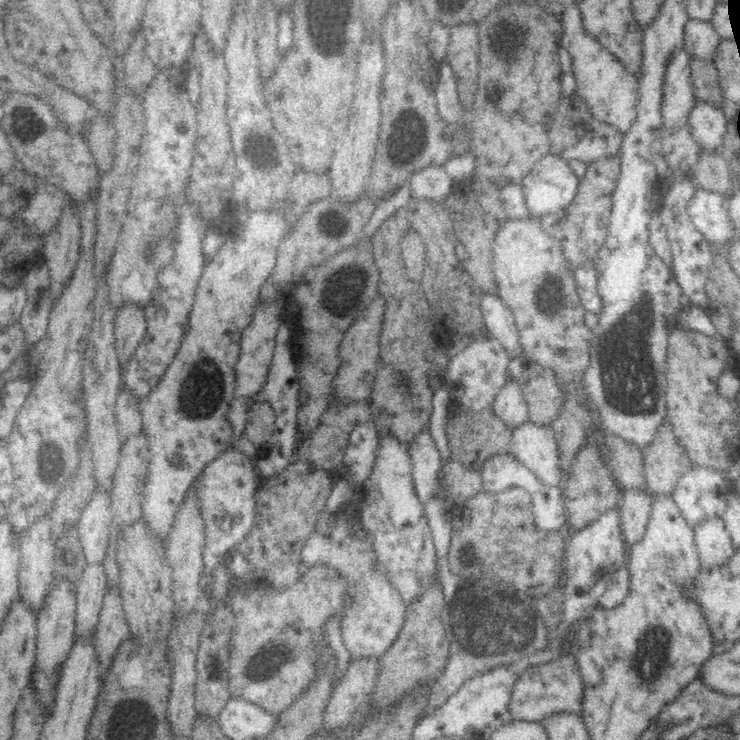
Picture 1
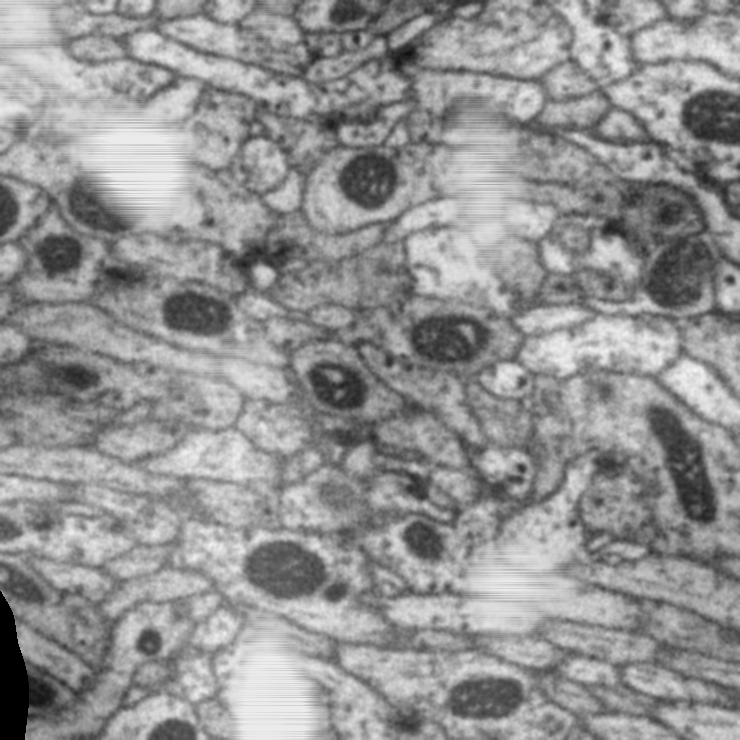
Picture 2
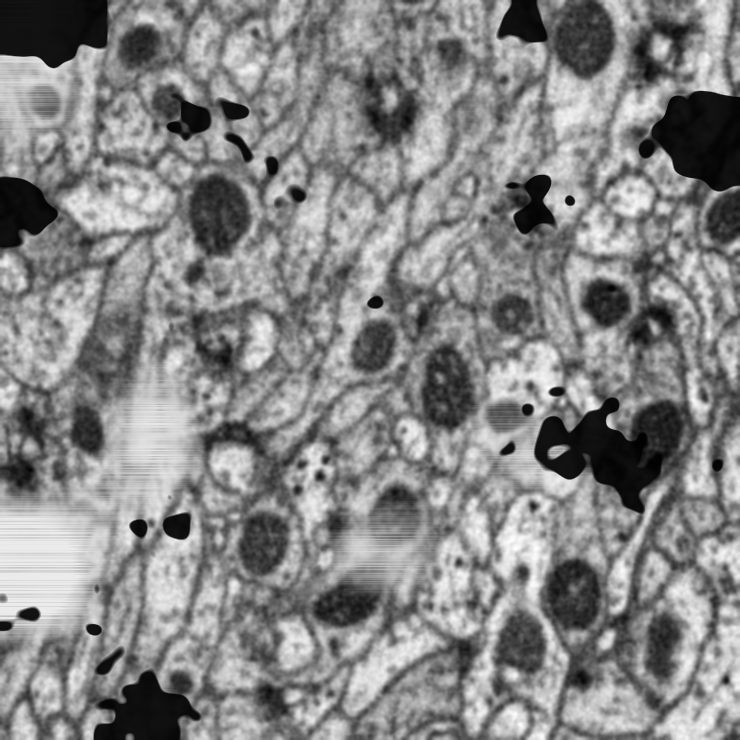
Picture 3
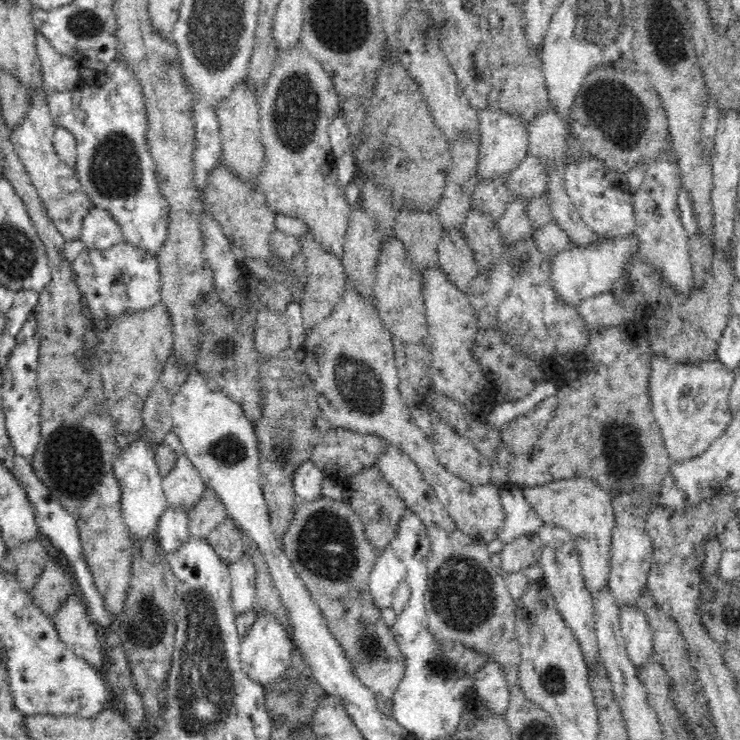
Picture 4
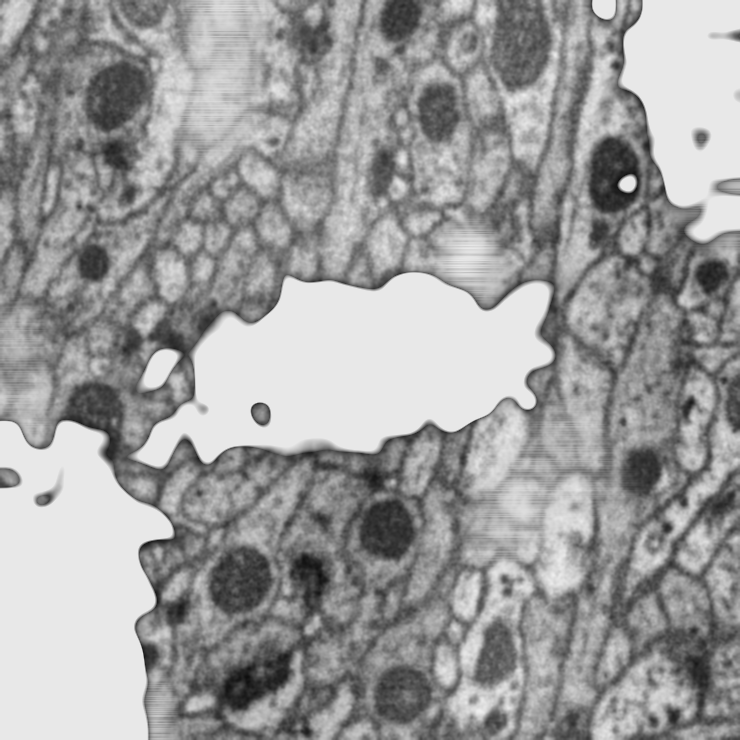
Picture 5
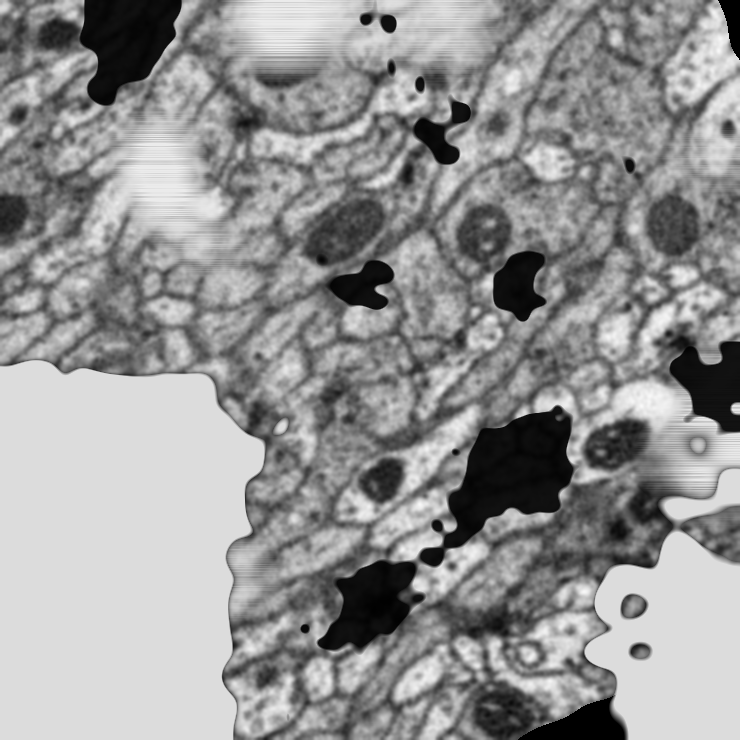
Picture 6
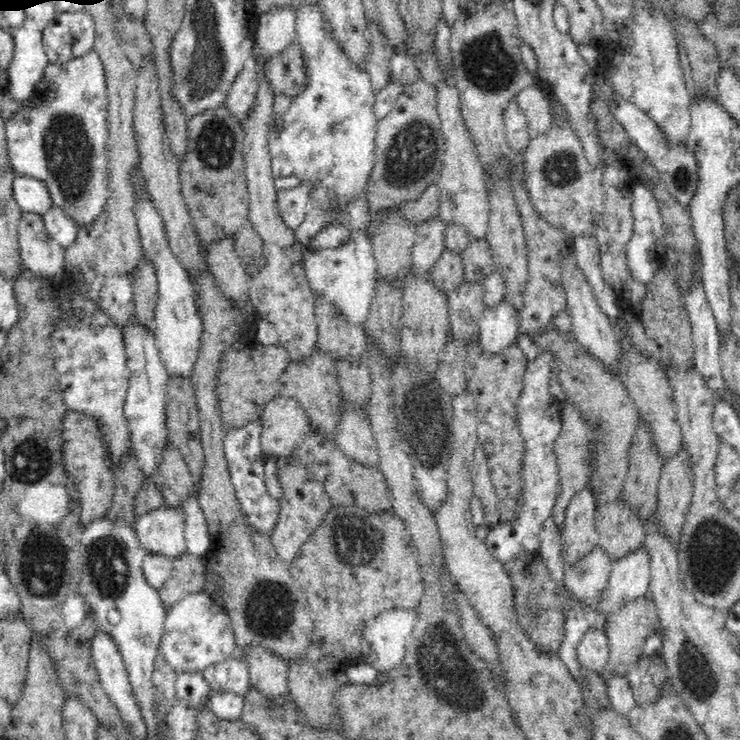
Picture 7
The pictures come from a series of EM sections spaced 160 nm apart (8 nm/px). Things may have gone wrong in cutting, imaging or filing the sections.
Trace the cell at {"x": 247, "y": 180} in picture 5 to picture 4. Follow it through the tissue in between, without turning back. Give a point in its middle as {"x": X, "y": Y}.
{"x": 503, "y": 138}

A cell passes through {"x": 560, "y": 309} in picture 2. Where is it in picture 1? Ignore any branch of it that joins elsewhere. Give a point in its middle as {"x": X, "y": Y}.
{"x": 426, "y": 459}

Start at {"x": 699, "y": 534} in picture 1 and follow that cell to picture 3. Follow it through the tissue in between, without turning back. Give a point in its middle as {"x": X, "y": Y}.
{"x": 725, "y": 688}

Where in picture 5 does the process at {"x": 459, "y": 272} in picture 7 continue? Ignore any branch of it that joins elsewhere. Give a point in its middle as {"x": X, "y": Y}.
{"x": 241, "y": 209}

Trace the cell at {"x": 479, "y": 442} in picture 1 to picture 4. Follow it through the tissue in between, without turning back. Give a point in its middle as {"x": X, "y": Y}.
{"x": 206, "y": 515}

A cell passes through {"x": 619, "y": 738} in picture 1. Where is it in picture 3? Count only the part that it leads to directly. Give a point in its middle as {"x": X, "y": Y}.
{"x": 663, "y": 642}

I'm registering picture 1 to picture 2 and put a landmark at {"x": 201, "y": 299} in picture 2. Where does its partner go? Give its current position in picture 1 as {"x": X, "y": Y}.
{"x": 420, "y": 141}

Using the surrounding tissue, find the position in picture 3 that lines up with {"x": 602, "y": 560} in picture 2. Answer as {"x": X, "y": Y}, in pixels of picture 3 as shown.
{"x": 220, "y": 531}

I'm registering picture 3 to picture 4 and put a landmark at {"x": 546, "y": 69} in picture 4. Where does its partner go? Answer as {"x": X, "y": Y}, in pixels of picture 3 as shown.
{"x": 209, "y": 15}

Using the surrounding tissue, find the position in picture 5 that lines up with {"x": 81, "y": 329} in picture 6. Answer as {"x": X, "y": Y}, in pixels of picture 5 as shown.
{"x": 250, "y": 117}

